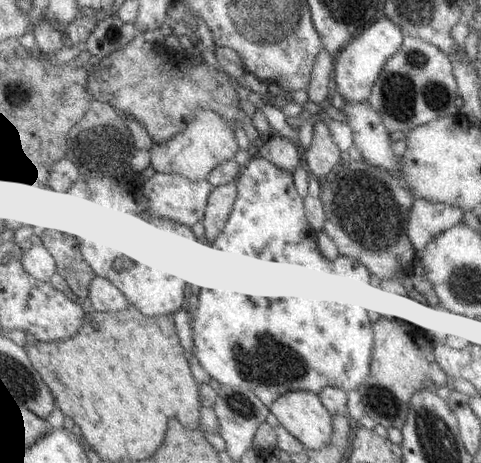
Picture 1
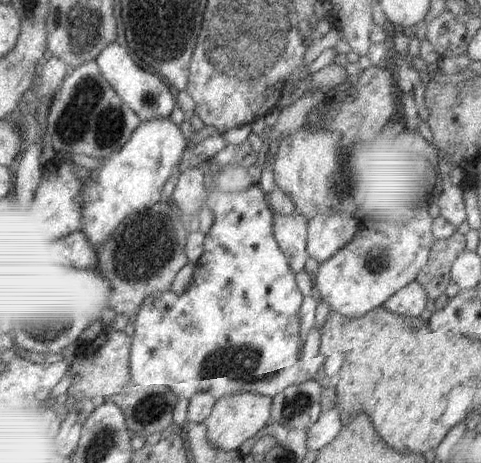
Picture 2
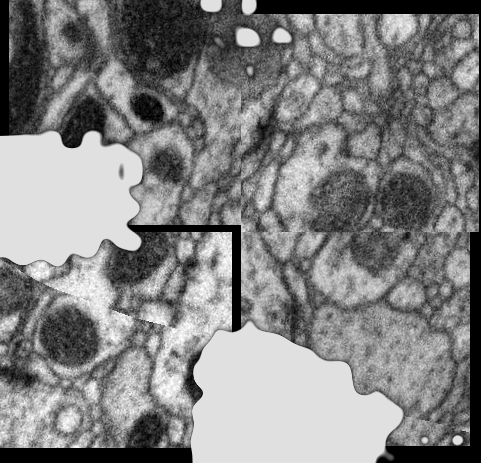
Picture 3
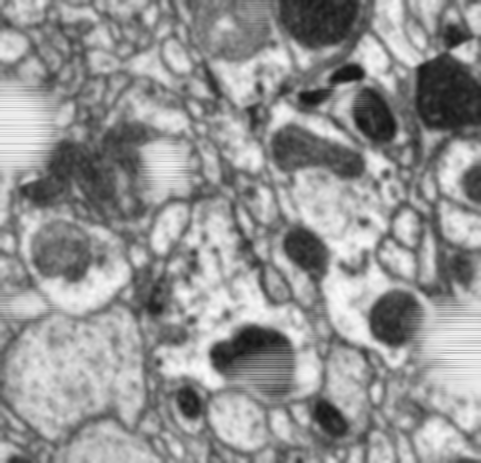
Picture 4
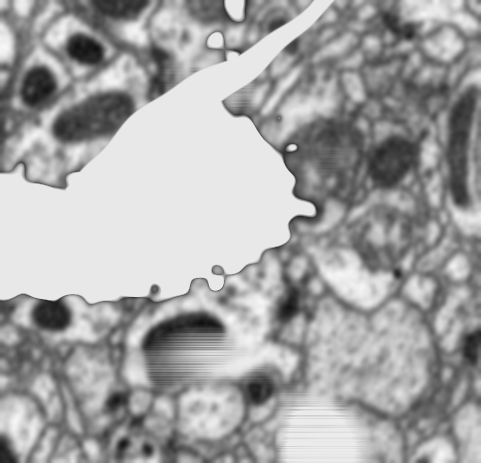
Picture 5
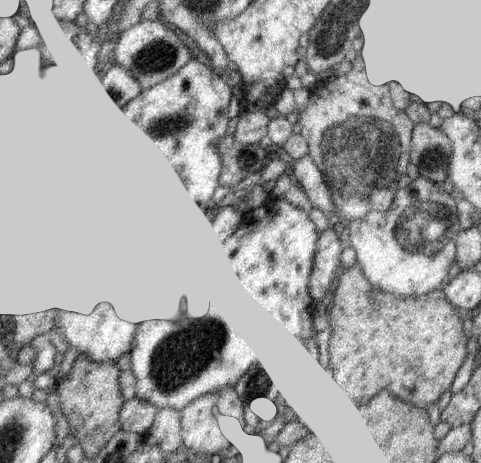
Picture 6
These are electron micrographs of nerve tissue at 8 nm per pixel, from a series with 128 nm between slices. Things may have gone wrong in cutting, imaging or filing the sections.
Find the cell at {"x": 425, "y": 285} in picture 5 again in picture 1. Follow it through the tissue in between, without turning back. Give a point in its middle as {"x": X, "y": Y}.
{"x": 104, "y": 296}

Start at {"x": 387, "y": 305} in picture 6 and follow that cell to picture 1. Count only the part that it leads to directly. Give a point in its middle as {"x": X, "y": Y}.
{"x": 125, "y": 371}

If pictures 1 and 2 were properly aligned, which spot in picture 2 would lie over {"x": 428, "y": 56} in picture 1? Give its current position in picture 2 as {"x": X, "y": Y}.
{"x": 76, "y": 86}

